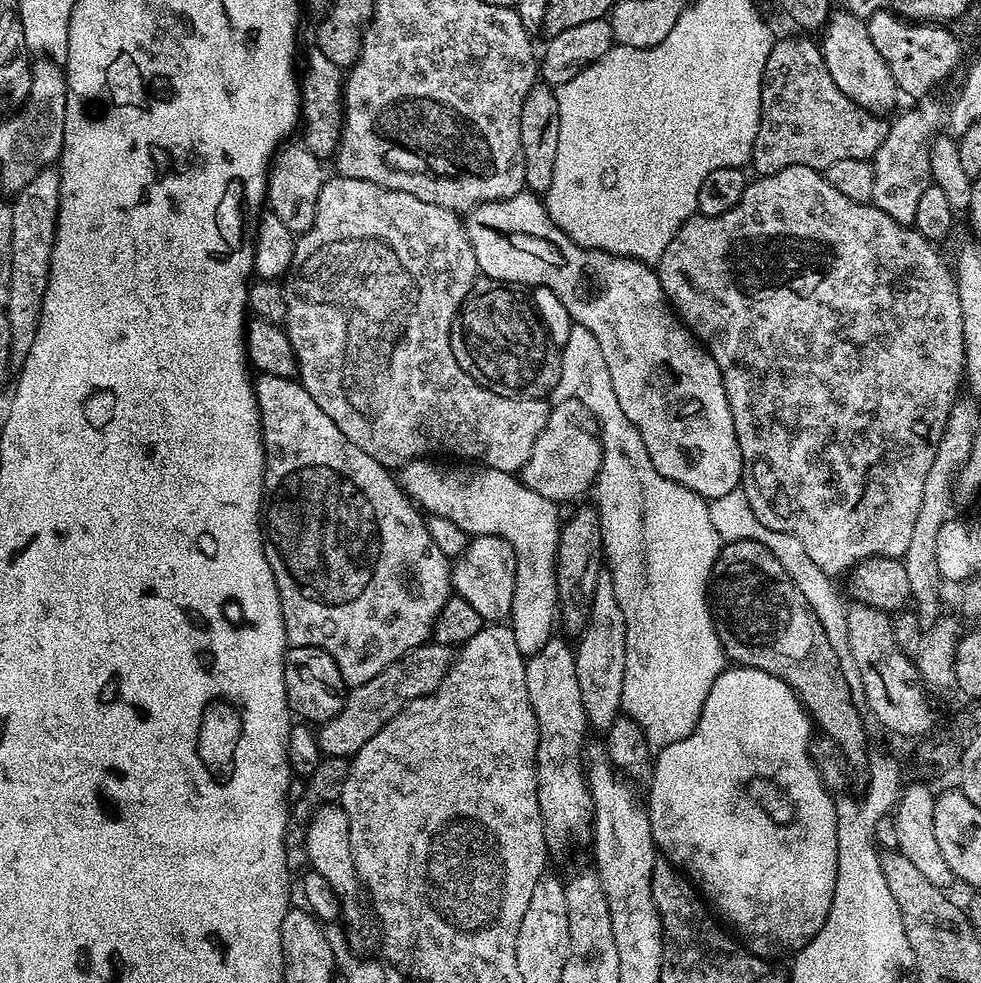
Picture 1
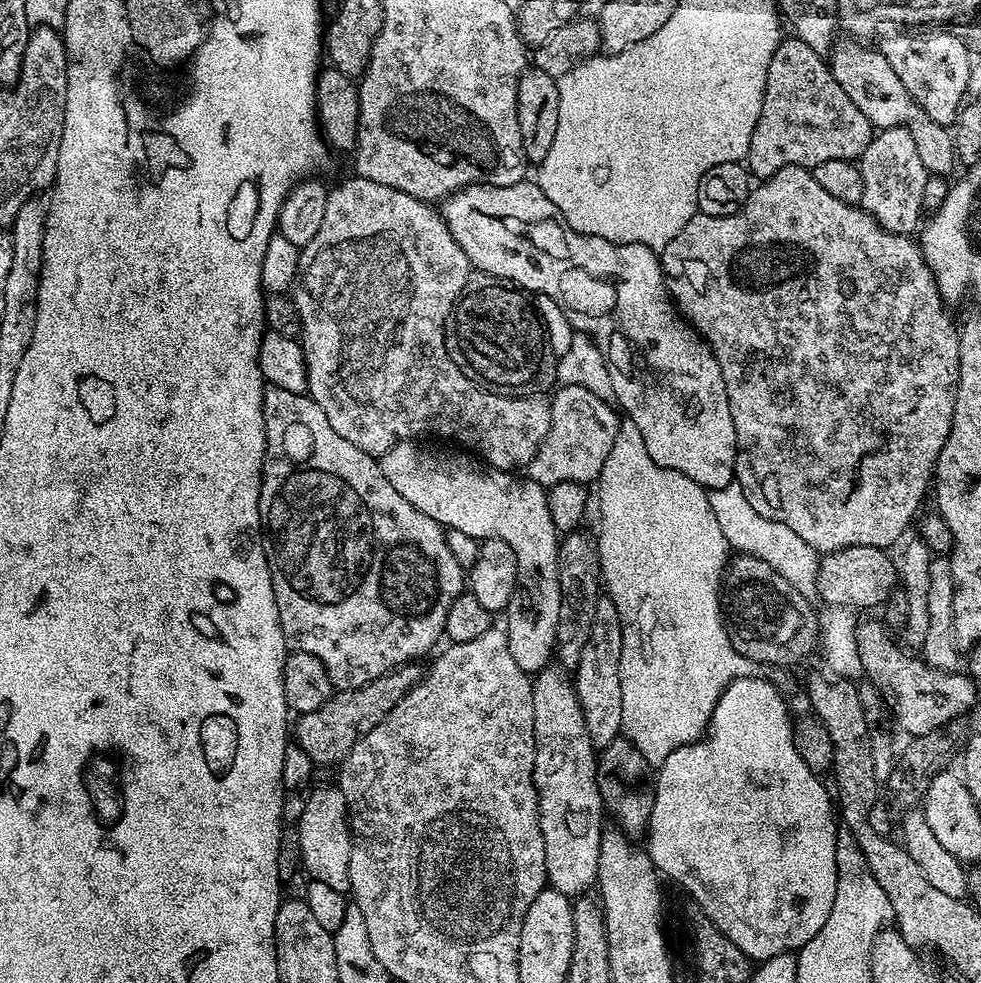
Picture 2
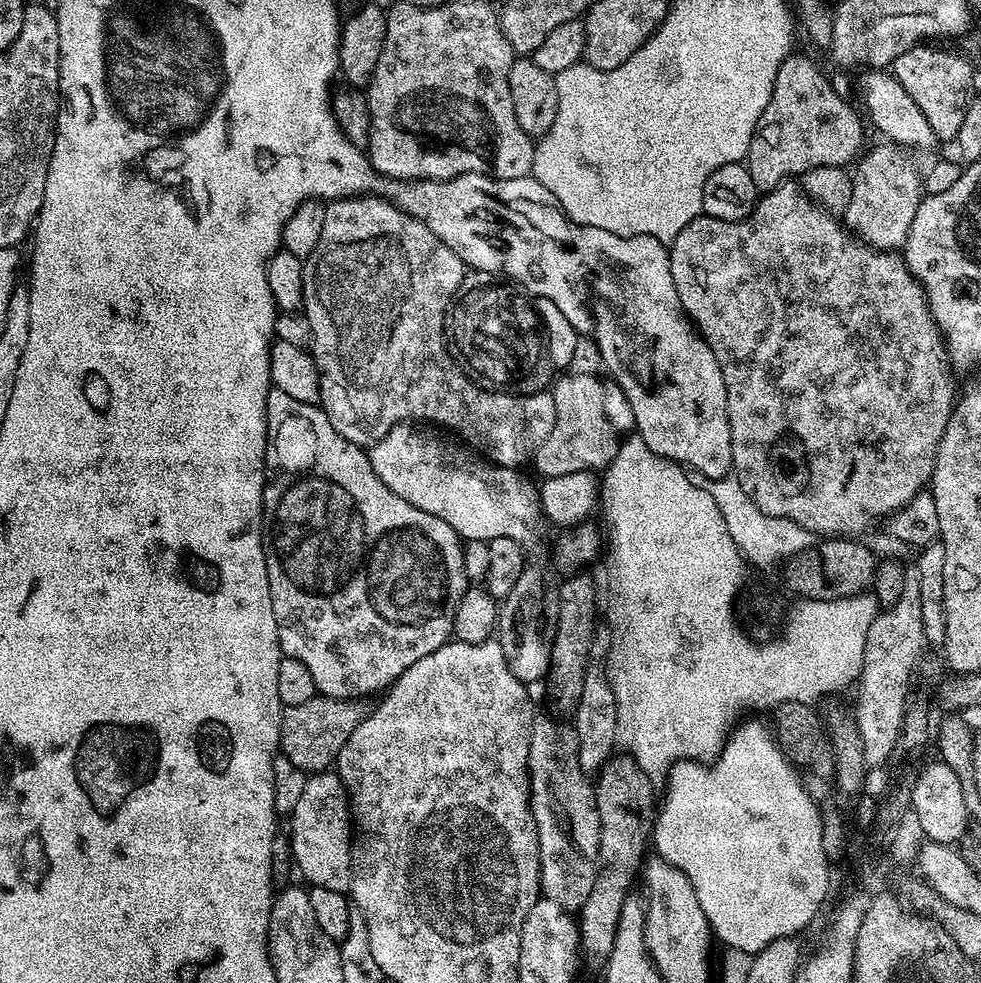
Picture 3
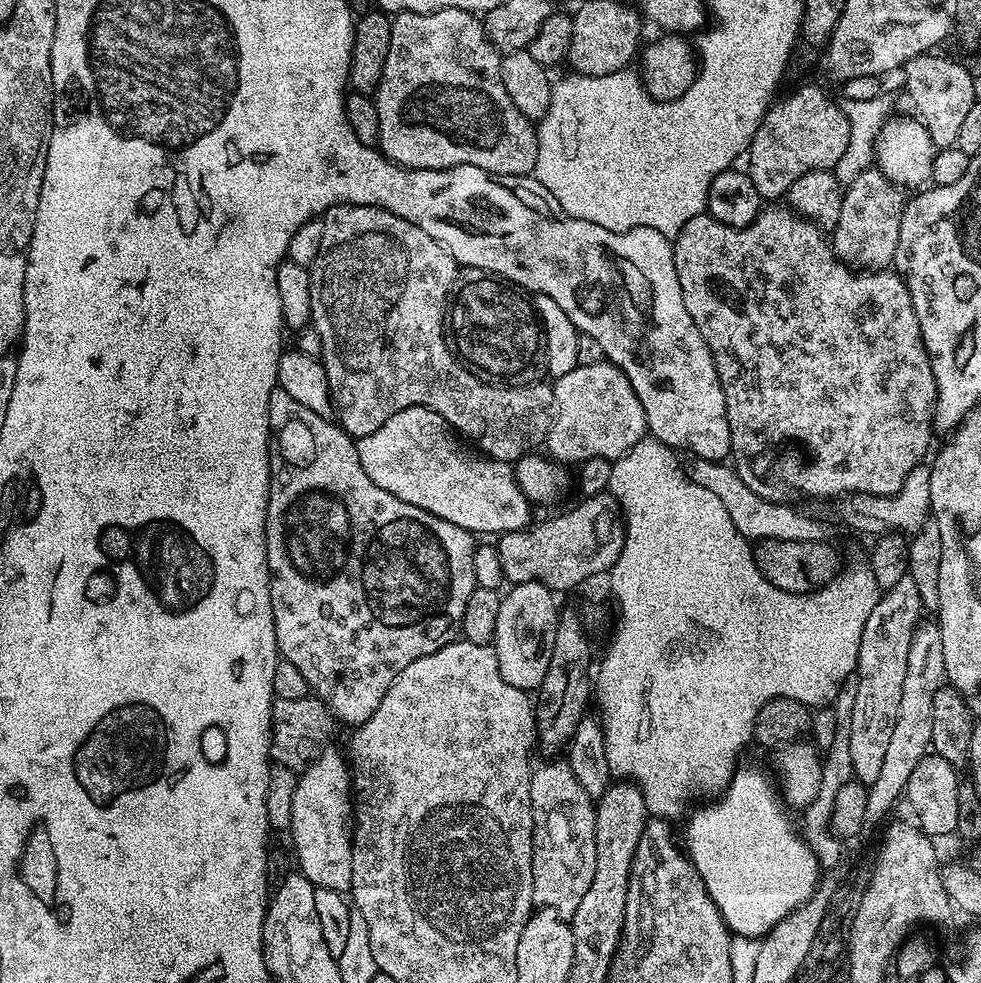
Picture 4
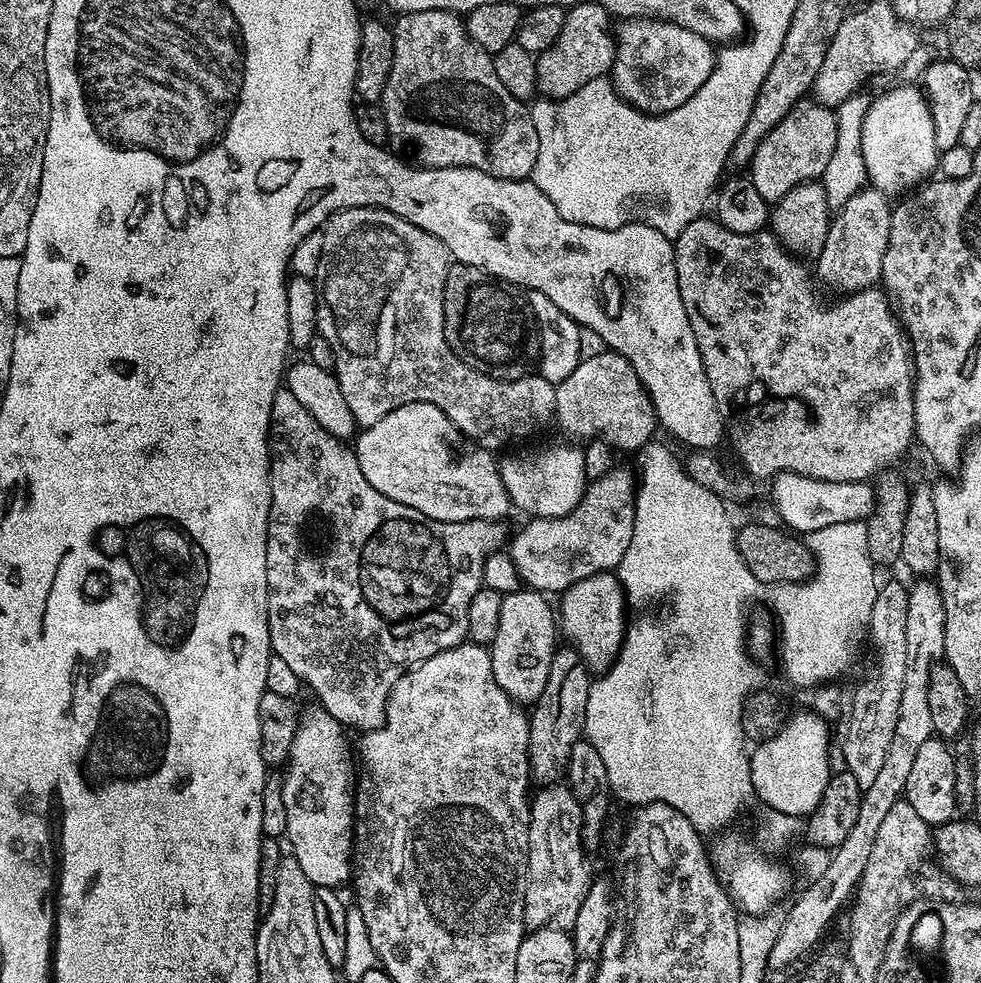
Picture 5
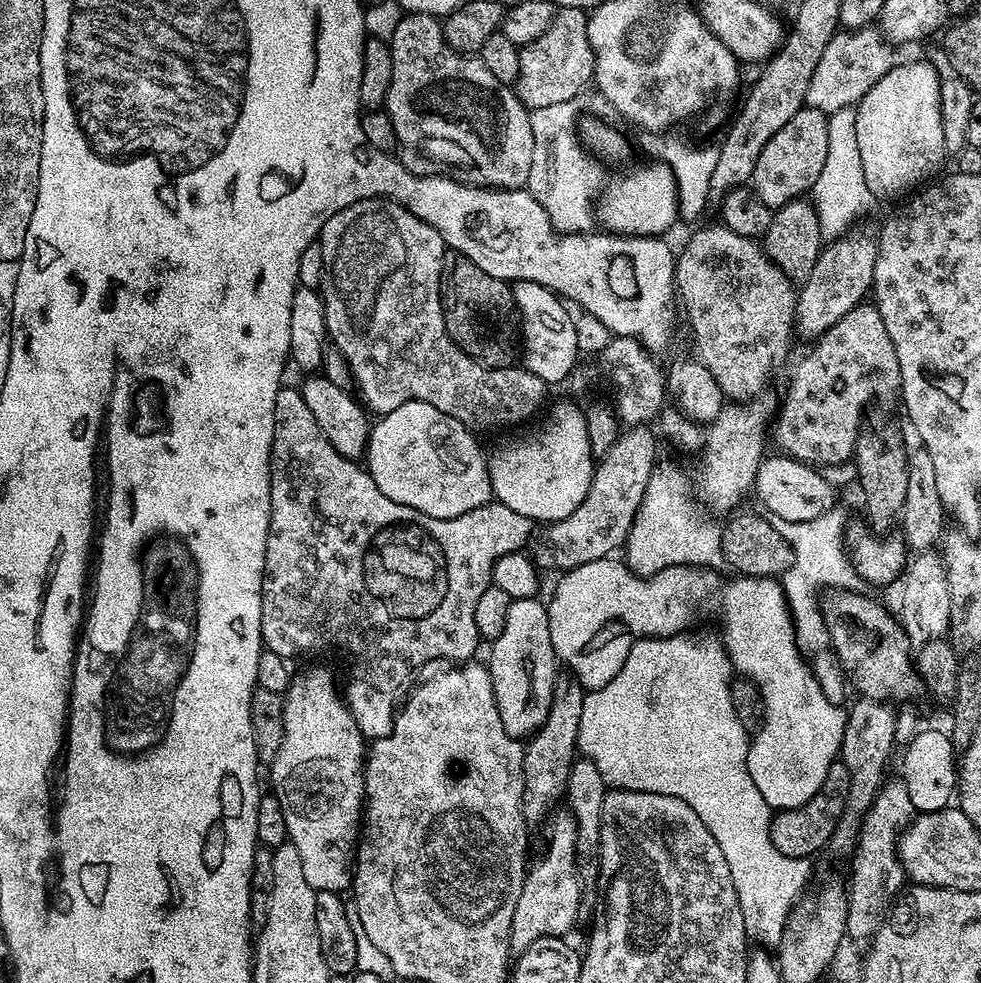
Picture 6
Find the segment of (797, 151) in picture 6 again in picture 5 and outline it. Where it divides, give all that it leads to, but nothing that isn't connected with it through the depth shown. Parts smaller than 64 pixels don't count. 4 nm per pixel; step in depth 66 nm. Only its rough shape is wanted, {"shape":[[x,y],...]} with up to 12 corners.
{"shape":[[814,98],[762,138],[750,165],[769,202],[819,181],[837,113]]}

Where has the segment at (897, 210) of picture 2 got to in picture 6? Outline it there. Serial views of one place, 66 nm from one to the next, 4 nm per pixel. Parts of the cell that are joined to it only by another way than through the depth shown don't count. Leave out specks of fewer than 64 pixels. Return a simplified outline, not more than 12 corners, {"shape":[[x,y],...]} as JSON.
{"shape":[[876,240],[821,247],[794,328],[823,336],[872,291]]}

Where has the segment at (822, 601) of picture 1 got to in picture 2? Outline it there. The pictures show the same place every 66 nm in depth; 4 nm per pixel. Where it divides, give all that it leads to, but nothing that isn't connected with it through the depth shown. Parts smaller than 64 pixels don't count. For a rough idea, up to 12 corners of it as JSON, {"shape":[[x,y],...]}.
{"shape":[[732,481],[708,492],[729,547],[817,595],[820,556]]}

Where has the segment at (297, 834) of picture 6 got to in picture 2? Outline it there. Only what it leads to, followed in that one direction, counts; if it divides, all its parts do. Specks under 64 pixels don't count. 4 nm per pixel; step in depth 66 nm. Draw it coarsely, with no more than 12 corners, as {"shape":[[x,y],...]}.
{"shape":[[307,793],[300,812],[303,871],[350,889],[346,798]]}

